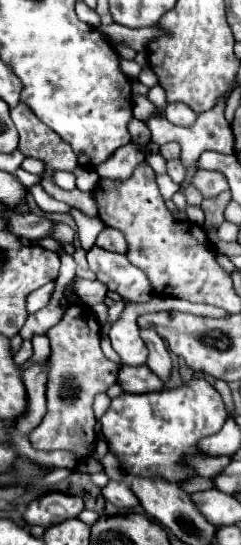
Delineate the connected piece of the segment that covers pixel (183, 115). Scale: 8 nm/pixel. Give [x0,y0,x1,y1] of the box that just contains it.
[165,105,197,127]

